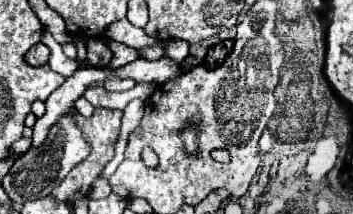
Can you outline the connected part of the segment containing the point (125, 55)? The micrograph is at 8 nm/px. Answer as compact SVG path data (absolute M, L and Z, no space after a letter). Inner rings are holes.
M106 38L106 42L113 53L113 57L110 65L103 68L116 69L126 63L136 60L139 57L139 52L132 47L128 47L127 45L113 41L109 38Z

